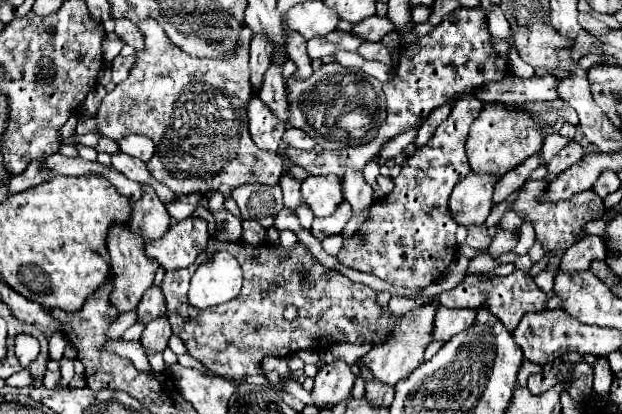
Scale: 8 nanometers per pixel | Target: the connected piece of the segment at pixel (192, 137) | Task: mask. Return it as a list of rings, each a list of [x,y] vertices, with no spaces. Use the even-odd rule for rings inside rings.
[[[155,20],[139,22],[139,28],[141,28],[141,32],[145,34],[145,50],[135,54],[135,64],[133,64],[133,70],[131,70],[129,78],[127,78],[125,82],[117,84],[117,88],[103,98],[103,102],[101,102],[101,106],[99,106],[99,110],[97,110],[95,116],[83,116],[83,118],[79,120],[77,134],[99,132],[99,136],[109,138],[109,140],[113,140],[113,142],[119,142],[121,138],[131,136],[131,134],[145,134],[145,136],[151,138],[153,144],[155,144],[155,156],[147,162],[147,168],[149,168],[149,172],[153,174],[155,180],[159,180],[161,184],[165,184],[167,188],[171,188],[175,194],[191,194],[191,192],[201,192],[201,194],[205,194],[205,192],[217,190],[221,184],[225,184],[225,186],[229,186],[229,188],[243,186],[243,184],[249,184],[249,182],[259,182],[259,184],[269,184],[269,186],[279,184],[279,178],[281,178],[281,174],[283,174],[283,160],[281,160],[281,156],[279,156],[277,152],[259,150],[259,148],[255,146],[255,142],[251,140],[251,136],[249,136],[249,126],[247,126],[247,104],[249,104],[249,100],[251,100],[251,82],[249,82],[249,66],[247,66],[247,64],[249,64],[249,43],[253,34],[251,30],[249,30],[249,28],[243,28],[243,34],[241,34],[241,40],[239,40],[241,44],[239,44],[239,48],[237,48],[237,52],[235,52],[235,58],[231,56],[231,58],[215,58],[215,60],[213,60],[213,58],[193,58],[193,56],[189,56],[189,54],[183,54],[177,46],[171,44],[171,40],[167,38],[167,34],[163,32],[163,28],[161,28]],[[103,110],[131,110],[131,116],[125,116],[125,118],[123,118],[123,114],[119,114],[117,120],[109,120],[109,118],[103,116]],[[139,110],[175,110],[175,112],[161,112],[159,116],[155,116],[155,114],[141,114],[141,116],[137,116]]]

